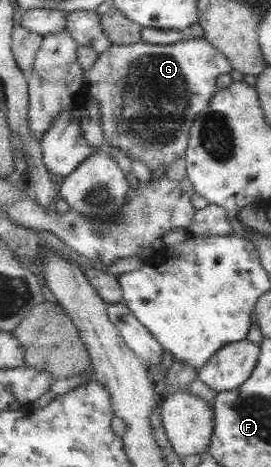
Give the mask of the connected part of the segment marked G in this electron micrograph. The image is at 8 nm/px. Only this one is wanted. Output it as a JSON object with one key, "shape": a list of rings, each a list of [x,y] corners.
{"shape":[[[187,36],[186,39],[171,45],[147,42],[117,44],[98,56],[95,65],[84,72],[83,86],[77,96],[80,101],[93,101],[101,111],[101,125],[105,134],[106,146],[116,148],[129,159],[142,161],[150,171],[167,167],[182,158],[186,161],[191,129],[198,116],[209,110],[211,101],[218,93],[217,77],[231,73],[234,66],[230,59],[209,40]]]}

